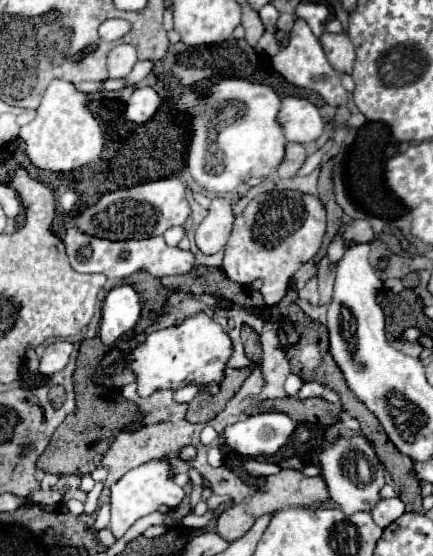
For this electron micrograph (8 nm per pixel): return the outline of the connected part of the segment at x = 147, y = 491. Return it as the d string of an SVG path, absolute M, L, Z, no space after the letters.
M167 457L147 461L131 471L127 471L115 485L111 485L111 527L113 535L119 539L137 519L157 511L161 505L177 507L183 499L183 489L175 485L173 465Z

